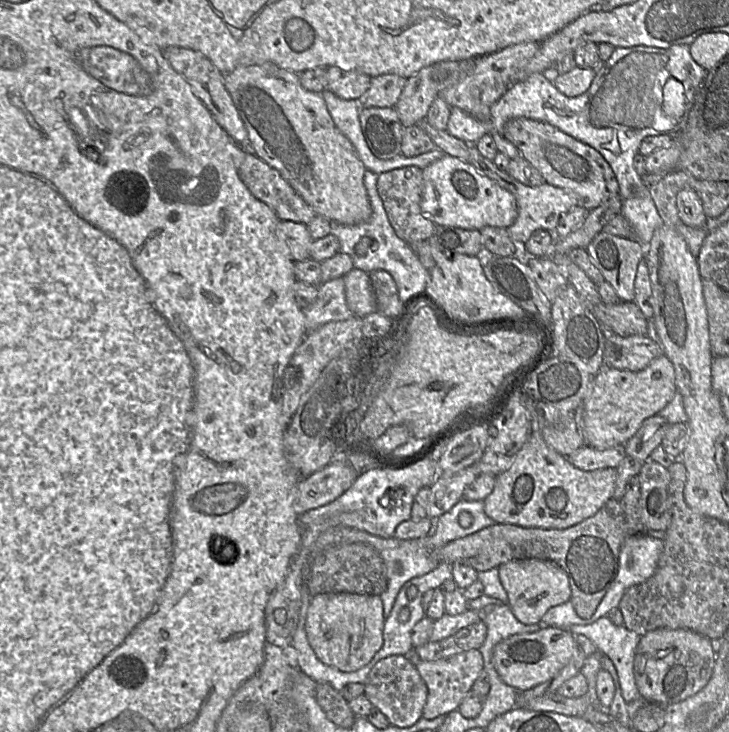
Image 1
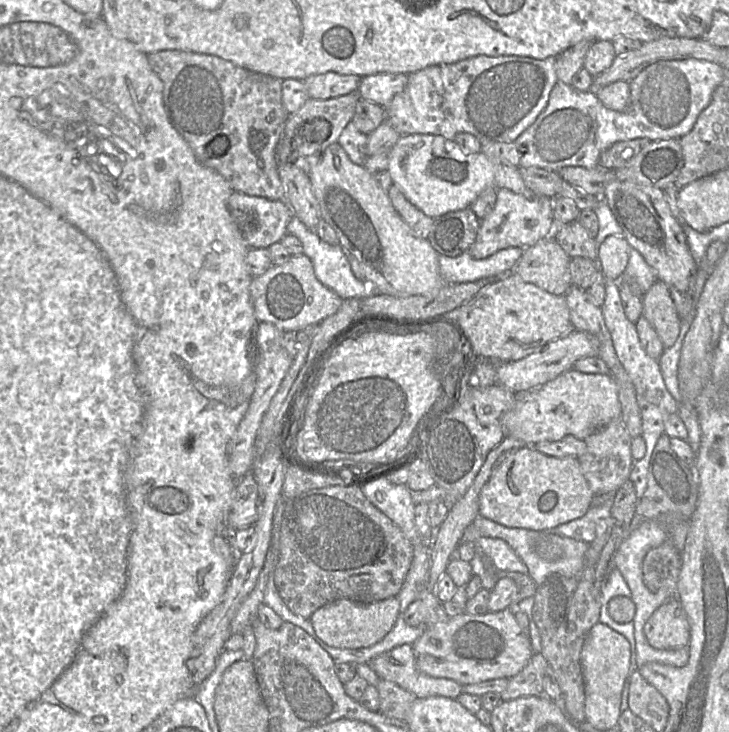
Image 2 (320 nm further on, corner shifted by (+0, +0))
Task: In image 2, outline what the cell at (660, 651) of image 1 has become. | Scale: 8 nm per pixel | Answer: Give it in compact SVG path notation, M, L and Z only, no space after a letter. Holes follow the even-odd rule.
M670 599L657 608L644 625L648 643L655 649L677 649L689 645L690 624L680 601Z

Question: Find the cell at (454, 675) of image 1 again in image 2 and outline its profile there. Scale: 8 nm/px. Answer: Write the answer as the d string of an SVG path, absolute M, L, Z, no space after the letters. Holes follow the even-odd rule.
M403 644L373 658L369 667L380 679L391 681L411 692L416 698L443 696L457 699L462 685L447 678L428 676L416 665L413 645Z

